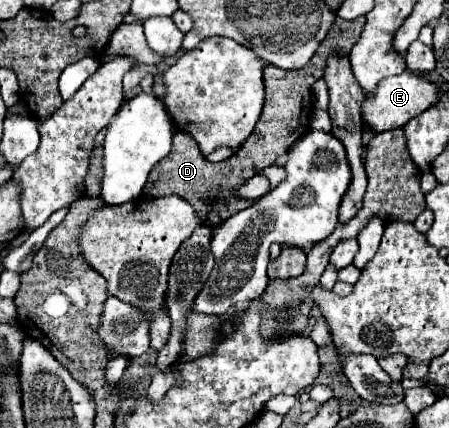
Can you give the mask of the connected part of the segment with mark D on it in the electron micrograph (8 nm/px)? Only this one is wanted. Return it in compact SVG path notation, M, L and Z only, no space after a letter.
M337 17L331 31L321 41L317 53L311 57L311 61L303 69L285 71L285 69L279 69L279 67L273 67L273 65L265 67L265 71L263 71L263 79L265 79L263 113L261 113L261 117L259 117L259 121L253 129L253 135L249 135L249 139L227 161L221 161L221 163L207 161L197 151L195 141L189 135L185 135L185 131L175 133L171 153L161 163L157 163L155 169L151 171L153 187L145 189L145 193L151 195L151 197L161 197L161 195L171 195L171 193L183 197L185 201L189 201L193 205L193 209L197 209L197 215L209 227L221 225L221 221L225 221L233 213L249 207L253 201L237 199L233 195L233 189L237 185L245 183L249 177L253 177L259 169L273 165L281 155L287 153L287 149L301 135L305 135L311 129L311 125L309 125L311 115L313 115L311 85L315 83L315 79L323 77L329 53L335 51L337 55L349 55L351 47L355 45L355 41L361 35L363 23L365 23L365 17L357 17L357 19L351 19L351 21L345 21L345 19Z

